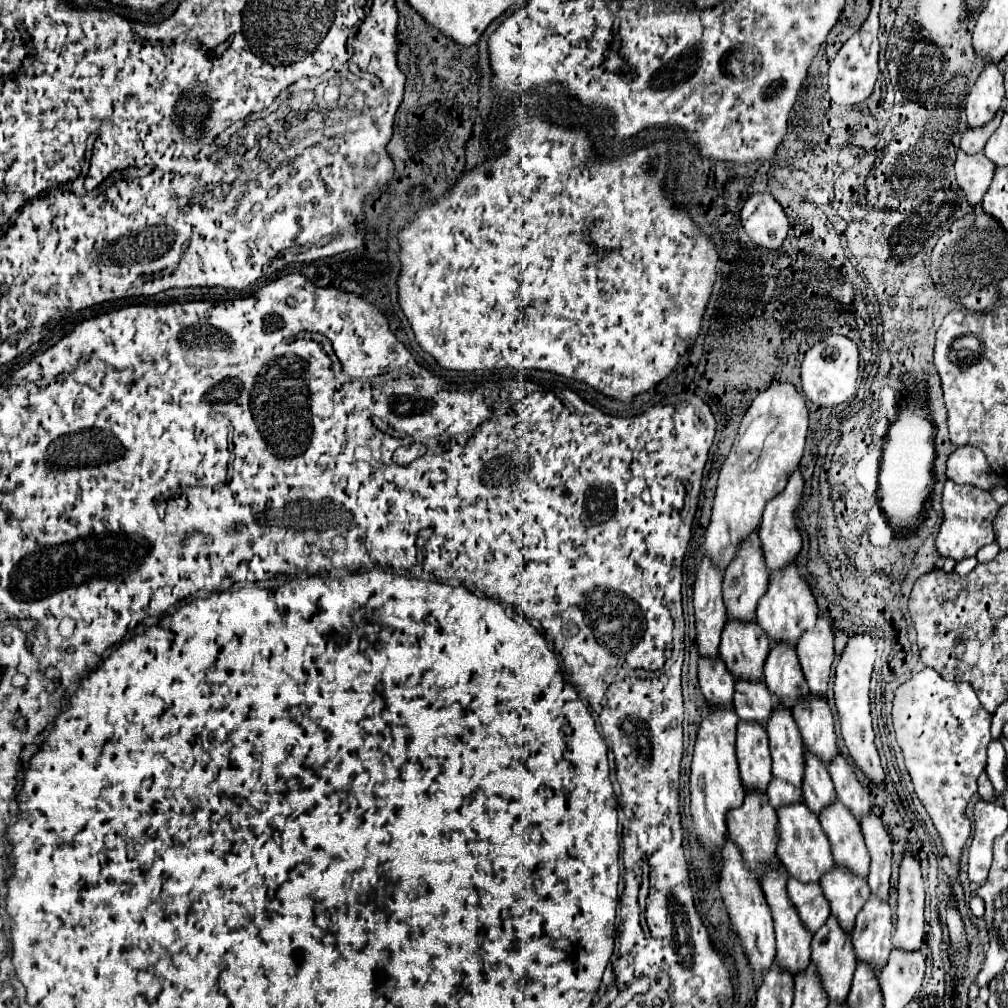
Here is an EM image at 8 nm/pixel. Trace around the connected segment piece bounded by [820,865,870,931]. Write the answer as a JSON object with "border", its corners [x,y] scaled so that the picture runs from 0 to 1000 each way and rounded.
{"border":[[[827,858],[827,862],[821,864],[821,868],[817,868],[813,878],[835,922],[845,924],[849,906],[857,900],[857,896],[863,890],[859,872],[849,872],[849,868],[841,868],[837,860]]]}

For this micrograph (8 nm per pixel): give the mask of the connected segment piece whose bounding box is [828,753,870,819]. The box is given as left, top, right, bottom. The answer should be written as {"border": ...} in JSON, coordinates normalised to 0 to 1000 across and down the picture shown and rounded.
{"border":[[[831,747],[825,757],[821,757],[821,767],[827,775],[831,793],[847,807],[847,811],[853,813],[855,809],[859,809],[863,805],[863,791],[835,747]]]}

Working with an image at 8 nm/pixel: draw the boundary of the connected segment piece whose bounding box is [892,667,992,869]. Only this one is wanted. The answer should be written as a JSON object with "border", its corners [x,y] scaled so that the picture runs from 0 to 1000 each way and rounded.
{"border":[[[917,662],[887,686],[885,713],[907,785],[931,822],[938,848],[950,862],[954,840],[962,830],[958,799],[968,787],[970,769],[978,761],[984,709],[976,705],[960,678],[935,674],[927,664]]]}

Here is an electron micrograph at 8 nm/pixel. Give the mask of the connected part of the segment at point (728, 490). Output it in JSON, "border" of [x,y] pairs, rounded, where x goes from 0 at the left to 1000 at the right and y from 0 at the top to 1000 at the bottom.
{"border":[[[786,380],[764,382],[742,404],[734,420],[732,432],[728,436],[728,441],[724,445],[724,451],[720,453],[714,465],[706,513],[698,533],[700,549],[714,563],[714,566],[720,566],[736,535],[740,535],[754,521],[754,511],[758,507],[760,497],[764,497],[780,483],[782,471],[794,459],[800,428],[800,398]]]}

